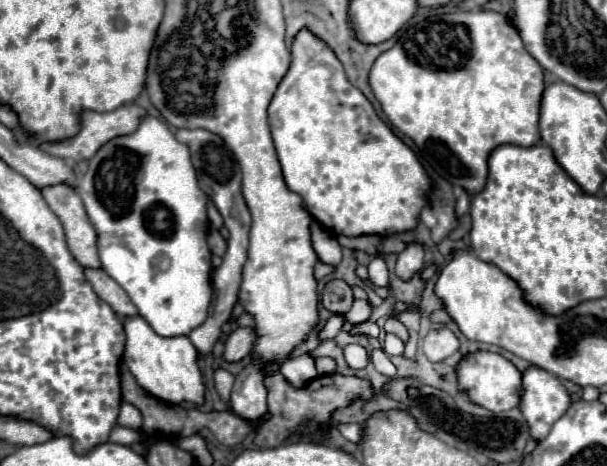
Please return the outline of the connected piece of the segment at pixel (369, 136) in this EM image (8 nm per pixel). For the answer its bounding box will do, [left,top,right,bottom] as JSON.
[268,28,432,236]

